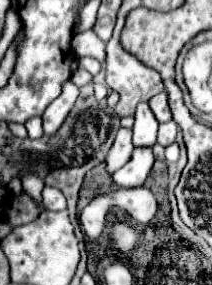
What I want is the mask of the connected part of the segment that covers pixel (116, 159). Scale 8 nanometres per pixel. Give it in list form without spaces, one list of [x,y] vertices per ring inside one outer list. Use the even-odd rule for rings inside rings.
[[[119,128],[117,132],[117,138],[109,150],[109,156],[107,156],[107,172],[113,174],[115,170],[119,170],[121,166],[125,166],[131,158],[131,152],[133,152],[133,142],[131,142],[131,130],[127,128]]]

